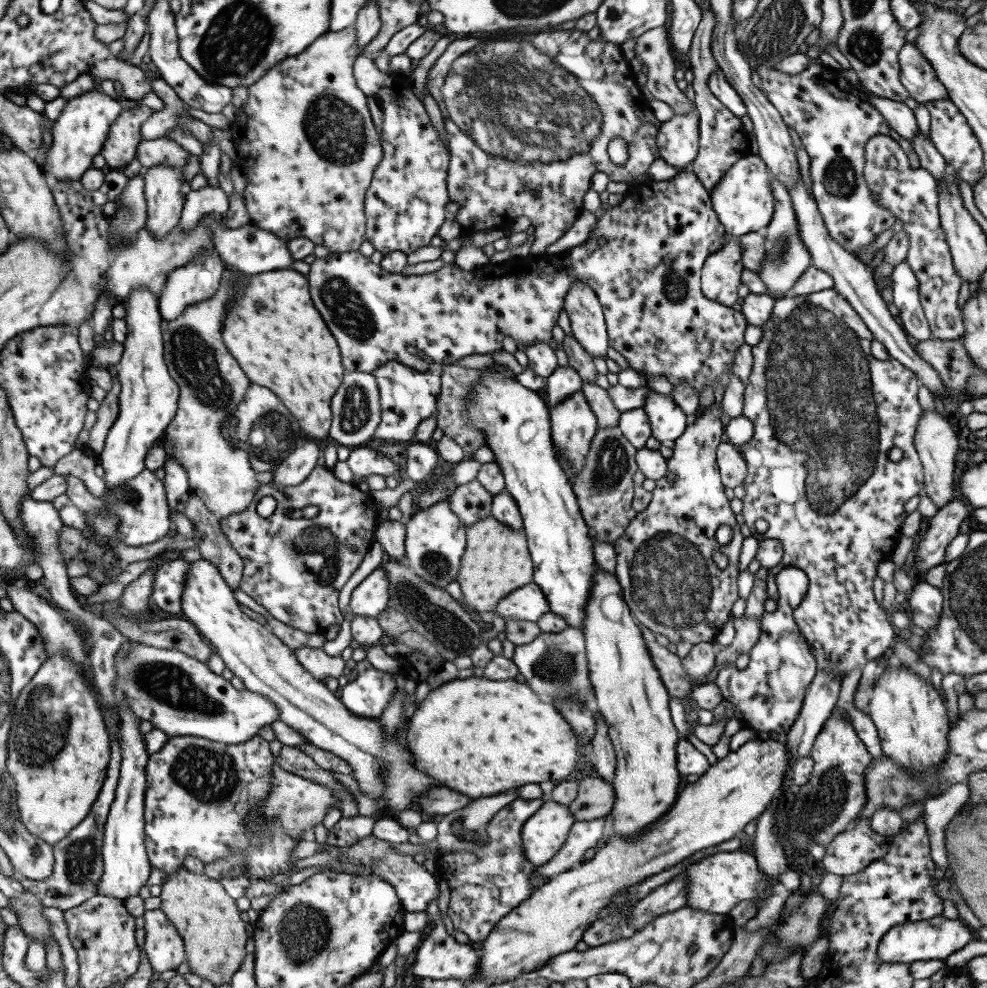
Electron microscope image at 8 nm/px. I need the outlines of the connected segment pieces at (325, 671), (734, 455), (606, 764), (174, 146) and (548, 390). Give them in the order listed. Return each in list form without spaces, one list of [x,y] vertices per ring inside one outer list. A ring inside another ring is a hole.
[[[303,646],[294,652],[302,667],[318,681],[328,678],[338,679],[347,672],[345,661],[341,656],[330,656],[322,648]]]
[[[722,442],[717,448],[718,472],[725,488],[736,488],[744,482],[747,464],[738,447]]]
[[[594,710],[594,717],[596,717],[596,736],[592,740],[593,773],[613,784],[617,758],[609,738],[609,728],[606,720],[604,720],[604,716],[600,716],[600,712]]]
[[[164,136],[155,140],[142,140],[138,145],[136,157],[140,164],[148,169],[157,164],[184,167],[190,155],[180,144]]]
[[[557,365],[556,370],[547,378],[543,396],[549,410],[562,399],[581,390],[583,379],[570,365]]]

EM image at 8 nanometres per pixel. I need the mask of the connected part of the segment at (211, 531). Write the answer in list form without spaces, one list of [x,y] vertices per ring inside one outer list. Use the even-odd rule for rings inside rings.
[[[194,494],[185,504],[184,514],[194,524],[192,539],[198,544],[203,558],[216,565],[222,578],[234,592],[240,590],[244,563],[222,530],[219,518]]]

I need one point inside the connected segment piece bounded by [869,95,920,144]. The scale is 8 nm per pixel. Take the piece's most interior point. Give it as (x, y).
(899, 116)

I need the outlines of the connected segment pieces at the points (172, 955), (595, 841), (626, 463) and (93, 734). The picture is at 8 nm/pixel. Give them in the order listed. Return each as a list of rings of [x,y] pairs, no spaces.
[[[161,909],[145,910],[146,938],[143,952],[153,972],[177,970],[186,962],[184,941],[176,927]]]
[[[606,818],[575,822],[568,833],[565,845],[546,864],[536,866],[533,877],[544,884],[553,876],[580,865],[586,850],[602,844],[605,824]]]
[[[619,427],[598,428],[592,437],[584,468],[572,481],[578,506],[585,523],[594,530],[594,544],[614,543],[632,519],[632,501],[635,486],[632,482],[637,472],[637,448],[623,435]]]
[[[56,653],[41,664],[32,681],[22,690],[12,709],[11,729],[8,732],[7,771],[16,783],[16,810],[20,822],[29,833],[45,843],[56,844],[78,826],[92,804],[96,802],[111,760],[109,736],[104,718],[88,680],[82,676],[79,664],[64,653]]]

